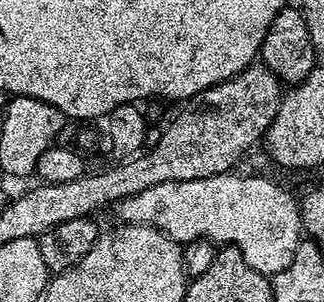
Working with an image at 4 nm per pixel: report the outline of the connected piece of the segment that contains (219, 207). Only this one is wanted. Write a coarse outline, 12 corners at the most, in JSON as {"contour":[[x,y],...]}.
{"contour":[[236,173],[148,186],[115,207],[181,244],[236,246],[275,276],[300,203]]}

